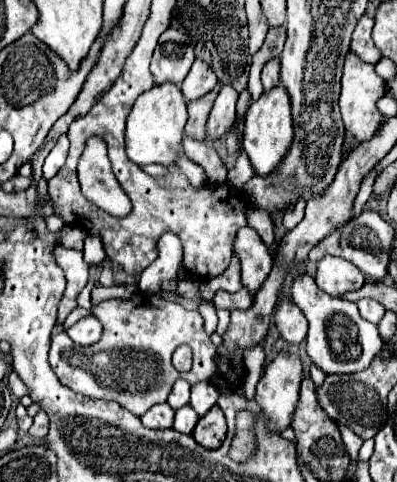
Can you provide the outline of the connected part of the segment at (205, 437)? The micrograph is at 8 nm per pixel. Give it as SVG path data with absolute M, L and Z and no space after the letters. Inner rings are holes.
M215 405L215 409L211 409L207 415L203 415L199 419L199 423L195 425L193 437L199 445L207 447L207 449L217 449L227 433L227 423L225 423L225 415L223 411Z

